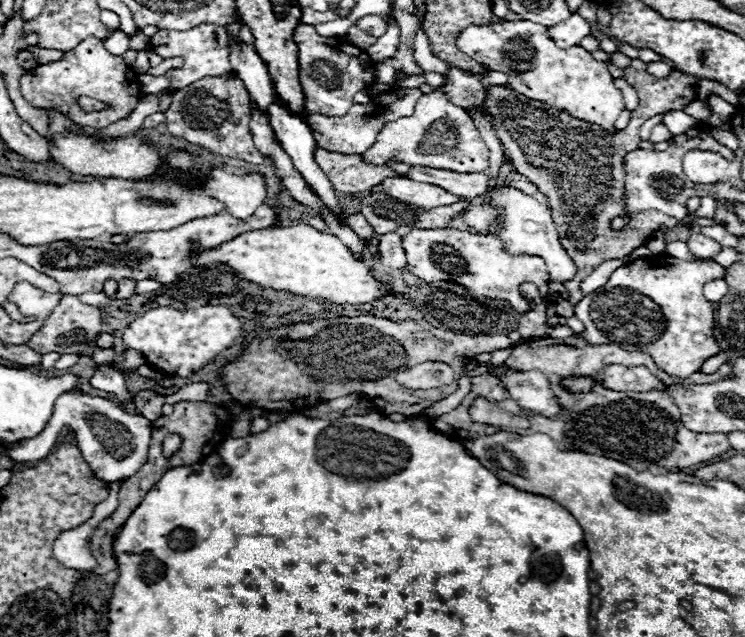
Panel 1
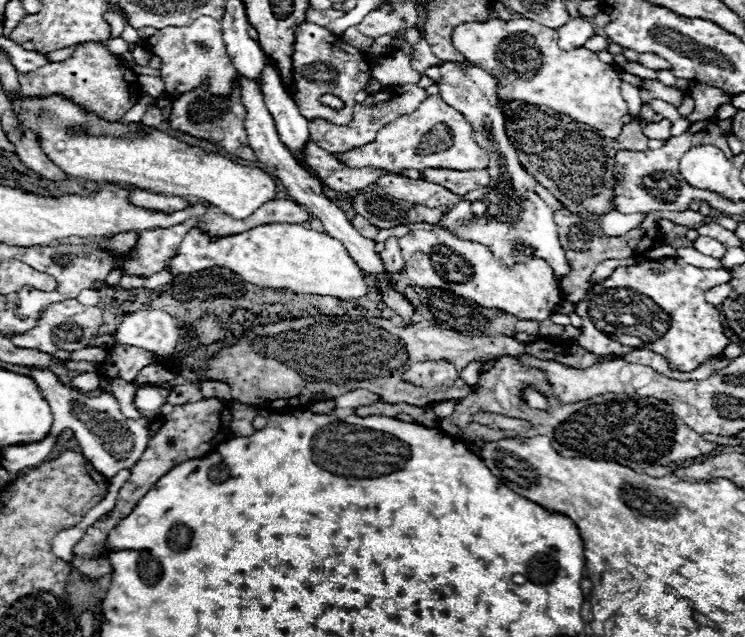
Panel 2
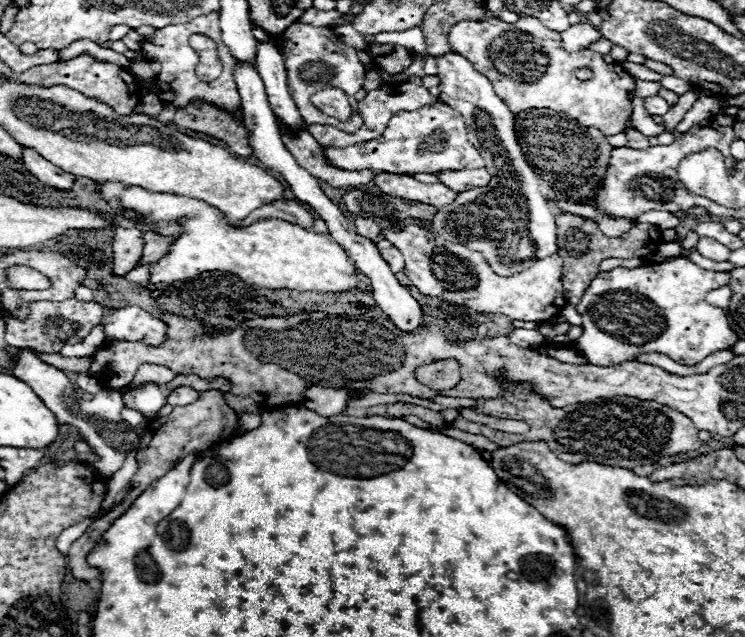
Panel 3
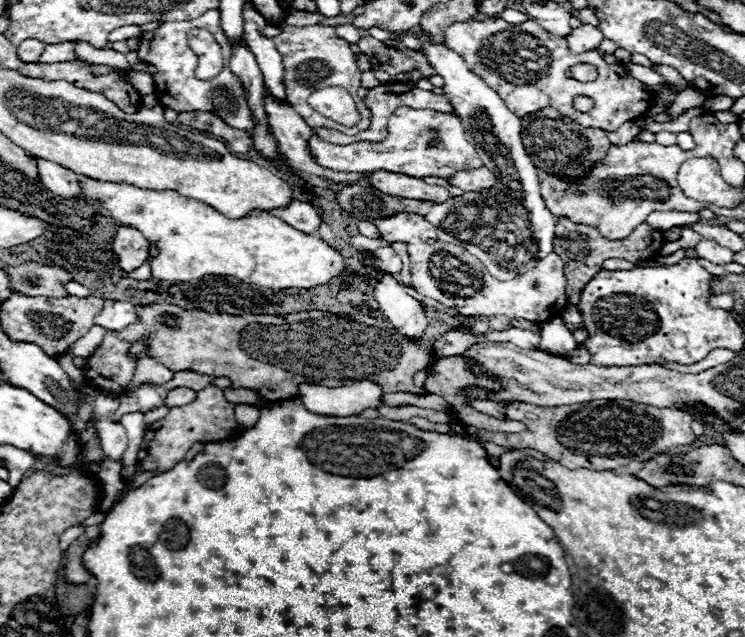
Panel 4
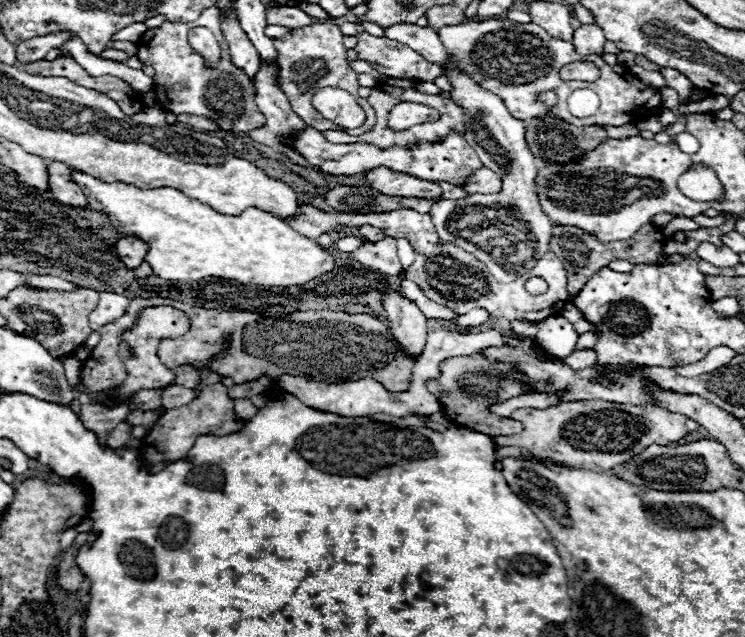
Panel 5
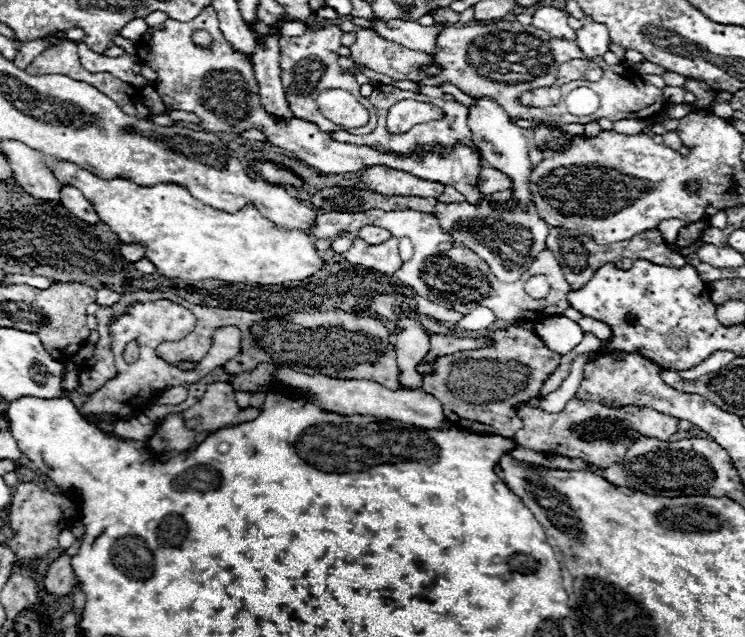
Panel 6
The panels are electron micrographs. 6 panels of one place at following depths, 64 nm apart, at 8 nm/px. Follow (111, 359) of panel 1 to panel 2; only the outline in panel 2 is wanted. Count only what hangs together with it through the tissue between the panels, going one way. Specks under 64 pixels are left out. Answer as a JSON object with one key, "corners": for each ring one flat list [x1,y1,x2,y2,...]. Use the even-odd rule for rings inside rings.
{"corners":[[86,348,78,350,70,356,72,360,92,360,92,362,102,362,106,358,106,350,102,348]]}

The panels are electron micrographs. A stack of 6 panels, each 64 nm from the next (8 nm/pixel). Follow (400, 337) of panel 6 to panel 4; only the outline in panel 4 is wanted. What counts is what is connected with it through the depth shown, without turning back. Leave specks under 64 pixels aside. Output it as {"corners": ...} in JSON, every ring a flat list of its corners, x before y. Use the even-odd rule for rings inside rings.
{"corners":[[382,274,382,280,376,284,376,302,380,310,390,320,396,332,408,336,410,340,422,340,428,320,418,300,406,294,406,288,398,284,392,274]]}

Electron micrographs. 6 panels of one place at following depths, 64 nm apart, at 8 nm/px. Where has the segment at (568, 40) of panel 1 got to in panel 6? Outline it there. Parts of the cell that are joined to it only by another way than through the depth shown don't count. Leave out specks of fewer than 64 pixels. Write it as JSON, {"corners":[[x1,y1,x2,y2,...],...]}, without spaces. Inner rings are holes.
{"corners":[[586,22,576,30,576,42,586,56,602,56,610,48,610,32,604,24]]}

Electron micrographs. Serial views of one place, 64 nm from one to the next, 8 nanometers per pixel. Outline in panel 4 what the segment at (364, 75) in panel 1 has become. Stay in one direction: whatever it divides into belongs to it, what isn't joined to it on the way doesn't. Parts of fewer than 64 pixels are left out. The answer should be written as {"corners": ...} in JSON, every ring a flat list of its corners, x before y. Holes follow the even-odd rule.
{"corners":[[284,26,282,34,278,34,274,38,274,44,278,48,278,52,282,54,284,60,284,88,286,88,286,98,288,102,294,106,294,110,306,120,306,124,310,128,333,128,347,135,354,136,356,132,362,132,370,126,370,110,366,108,366,104,362,102,362,120,356,126,346,127,332,122,330,118,324,118,322,114,318,114,314,108,310,108,308,104,308,96,316,90,316,88,326,88,328,84,340,84,344,88,348,88,348,92,352,96,356,96,356,90,360,88,360,76,362,72,356,68,356,60,354,54,348,46,348,42,344,38,340,38,336,34,334,26]]}

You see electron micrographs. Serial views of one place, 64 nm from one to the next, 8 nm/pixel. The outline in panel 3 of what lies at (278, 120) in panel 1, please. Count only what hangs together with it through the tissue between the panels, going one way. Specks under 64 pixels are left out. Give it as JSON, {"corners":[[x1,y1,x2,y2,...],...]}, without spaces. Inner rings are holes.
{"corners":[[256,40,256,70,262,76,268,104,276,112,276,116,286,124,304,124,302,116,298,114,296,104,292,102,286,86,286,68,284,58,278,52,274,42]]}

